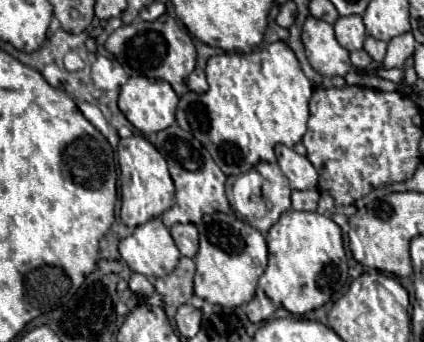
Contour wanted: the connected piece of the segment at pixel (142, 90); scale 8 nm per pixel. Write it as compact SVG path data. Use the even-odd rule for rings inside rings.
M129 78L119 94L119 110L141 132L161 132L175 122L177 94L163 80Z

